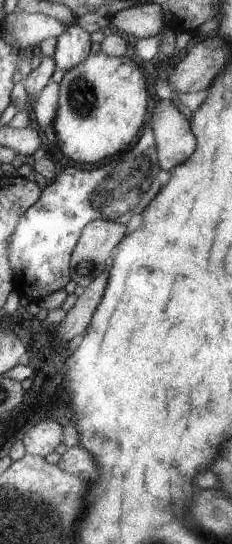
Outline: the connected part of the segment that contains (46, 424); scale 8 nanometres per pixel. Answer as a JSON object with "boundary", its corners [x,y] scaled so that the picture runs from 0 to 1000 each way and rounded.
{"boundary":[[[198,768],[172,770],[121,790],[112,800],[99,800],[95,811],[121,835],[194,842],[259,818],[259,807],[267,807],[267,785],[220,768]]]}

